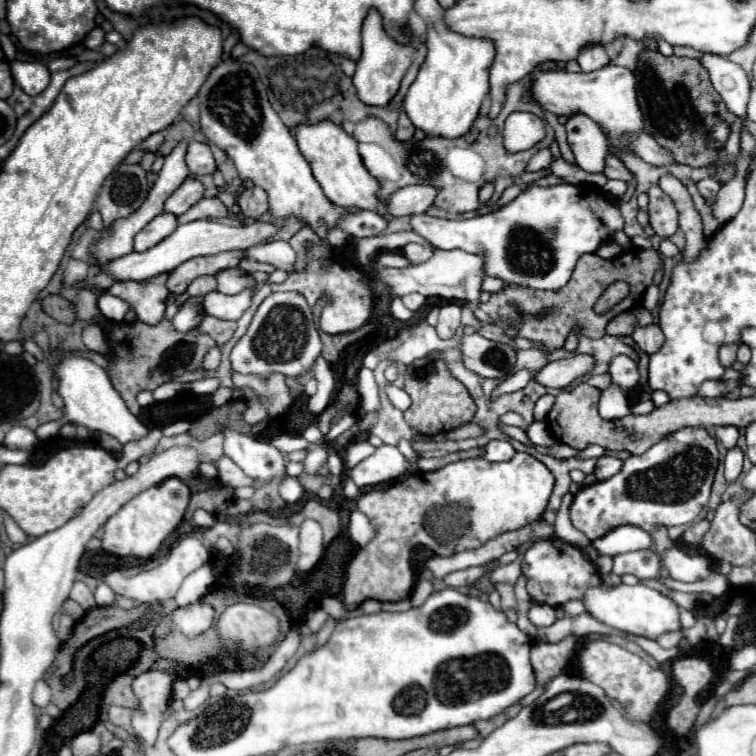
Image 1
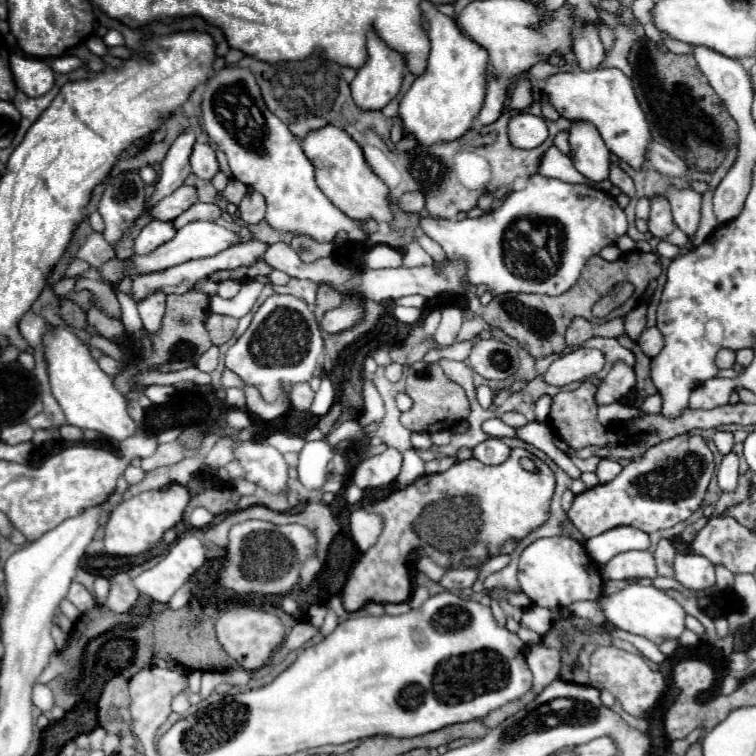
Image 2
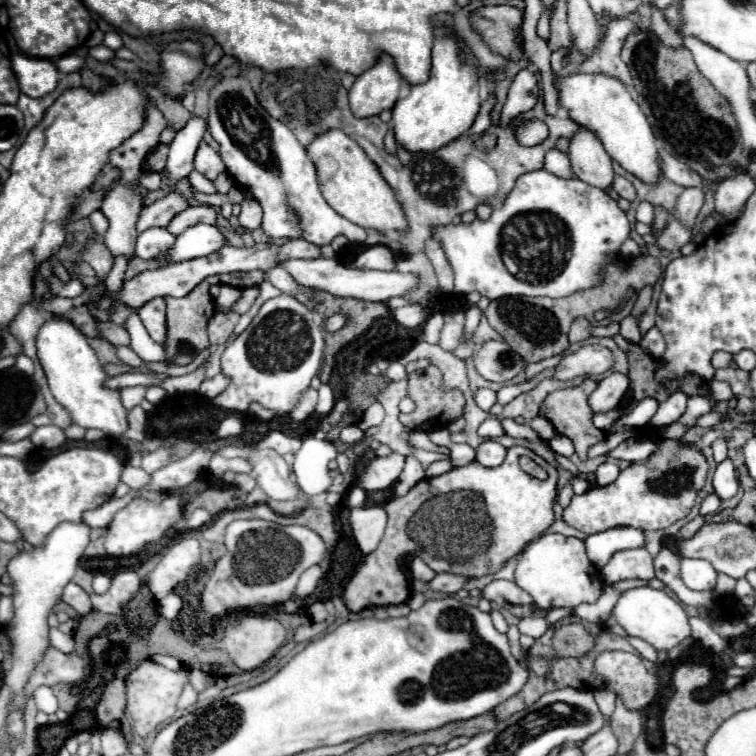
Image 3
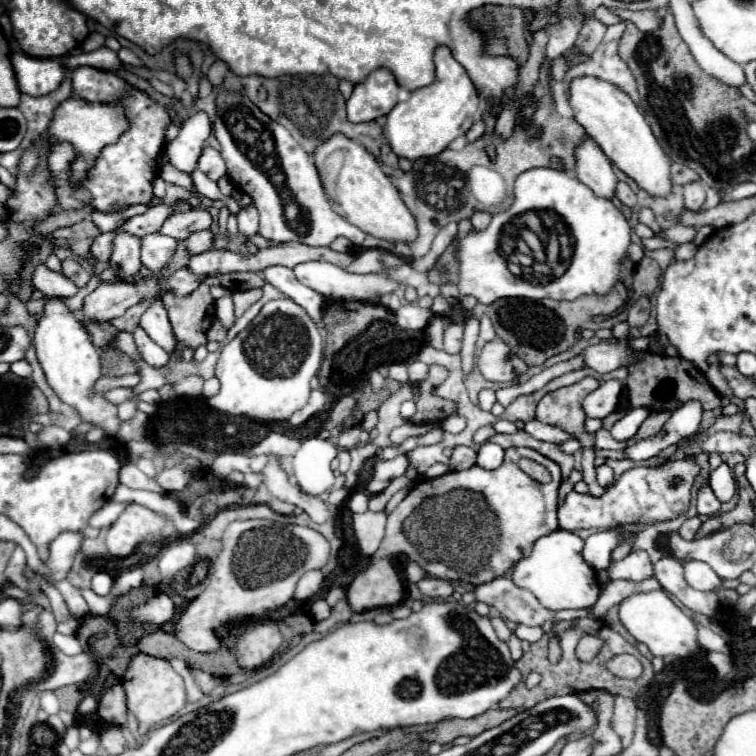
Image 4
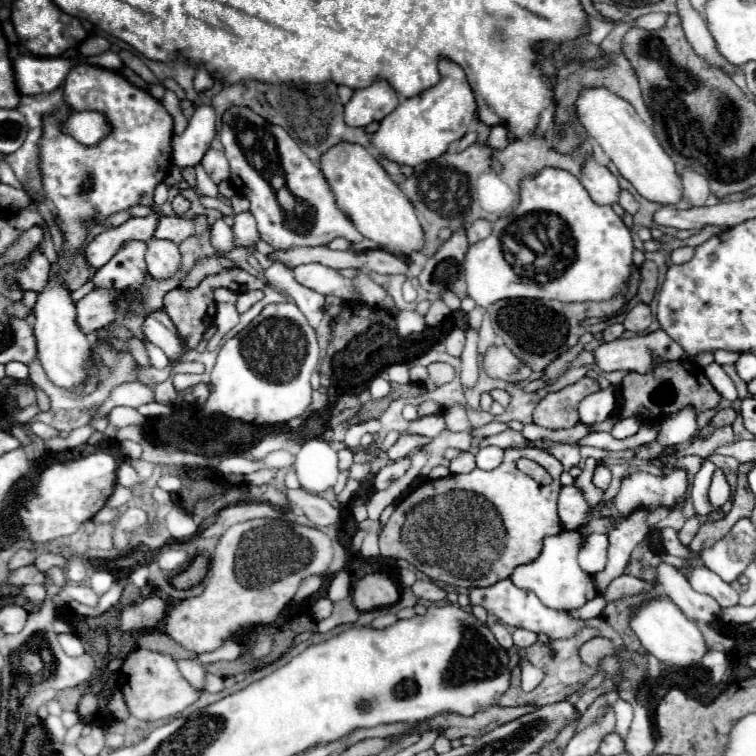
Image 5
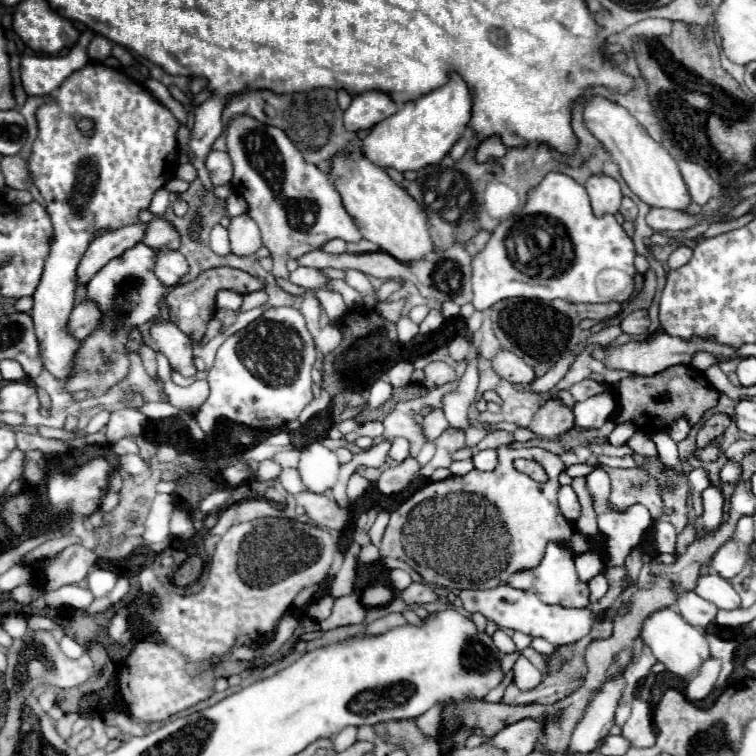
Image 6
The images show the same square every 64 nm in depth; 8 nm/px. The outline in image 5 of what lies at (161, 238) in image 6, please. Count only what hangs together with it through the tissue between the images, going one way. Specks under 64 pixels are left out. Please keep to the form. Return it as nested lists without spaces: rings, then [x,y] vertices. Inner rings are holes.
[[[164,216],[154,232],[154,236],[168,238],[176,244],[186,240],[188,236],[200,234],[208,230],[208,220],[206,216],[194,216],[194,218],[184,218],[184,216]]]

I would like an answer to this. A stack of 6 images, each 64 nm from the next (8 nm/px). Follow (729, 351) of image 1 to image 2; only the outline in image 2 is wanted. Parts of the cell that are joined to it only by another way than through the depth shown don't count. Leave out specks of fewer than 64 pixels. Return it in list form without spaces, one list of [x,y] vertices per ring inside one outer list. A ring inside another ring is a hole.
[[[722,348],[718,352],[718,356],[716,356],[716,366],[718,368],[732,368],[734,360],[736,360],[736,352],[734,350],[728,350],[728,348]]]

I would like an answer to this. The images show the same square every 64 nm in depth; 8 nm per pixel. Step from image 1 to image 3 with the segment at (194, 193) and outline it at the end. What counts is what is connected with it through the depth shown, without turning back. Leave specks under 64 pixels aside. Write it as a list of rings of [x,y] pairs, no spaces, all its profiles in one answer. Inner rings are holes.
[[[170,192],[168,196],[164,196],[162,200],[156,200],[150,206],[144,206],[144,210],[140,212],[138,218],[138,232],[144,232],[144,228],[152,228],[152,226],[168,226],[170,220],[180,214],[182,210],[188,208],[188,200],[184,194],[180,192]]]

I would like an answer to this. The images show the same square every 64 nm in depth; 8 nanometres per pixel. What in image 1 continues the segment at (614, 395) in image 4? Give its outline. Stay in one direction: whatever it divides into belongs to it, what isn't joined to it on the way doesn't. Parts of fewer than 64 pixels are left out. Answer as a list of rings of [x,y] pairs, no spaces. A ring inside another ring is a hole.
[[[616,356],[610,364],[610,376],[612,382],[622,386],[624,390],[630,390],[638,384],[638,364],[630,356]]]

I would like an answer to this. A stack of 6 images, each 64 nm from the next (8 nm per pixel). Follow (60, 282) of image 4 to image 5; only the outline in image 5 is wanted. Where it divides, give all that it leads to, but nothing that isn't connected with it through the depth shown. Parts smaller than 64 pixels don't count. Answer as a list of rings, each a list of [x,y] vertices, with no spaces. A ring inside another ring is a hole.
[[[32,252],[30,264],[24,270],[16,272],[14,276],[16,276],[18,288],[42,292],[48,284],[48,278],[50,278],[50,262],[44,258],[42,252]]]

